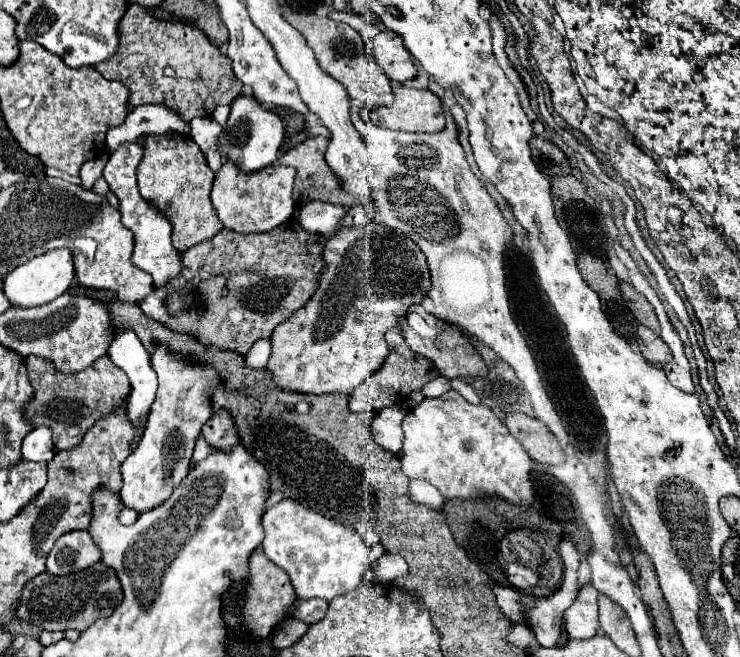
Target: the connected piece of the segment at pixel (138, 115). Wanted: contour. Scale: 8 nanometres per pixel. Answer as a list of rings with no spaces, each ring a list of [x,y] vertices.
[[[152,106],[152,108],[132,108],[128,112],[128,118],[122,126],[108,130],[108,148],[110,152],[118,150],[120,144],[126,144],[130,140],[136,140],[142,134],[166,134],[166,132],[180,132],[188,134],[188,124],[182,120],[174,110],[164,106]]]

